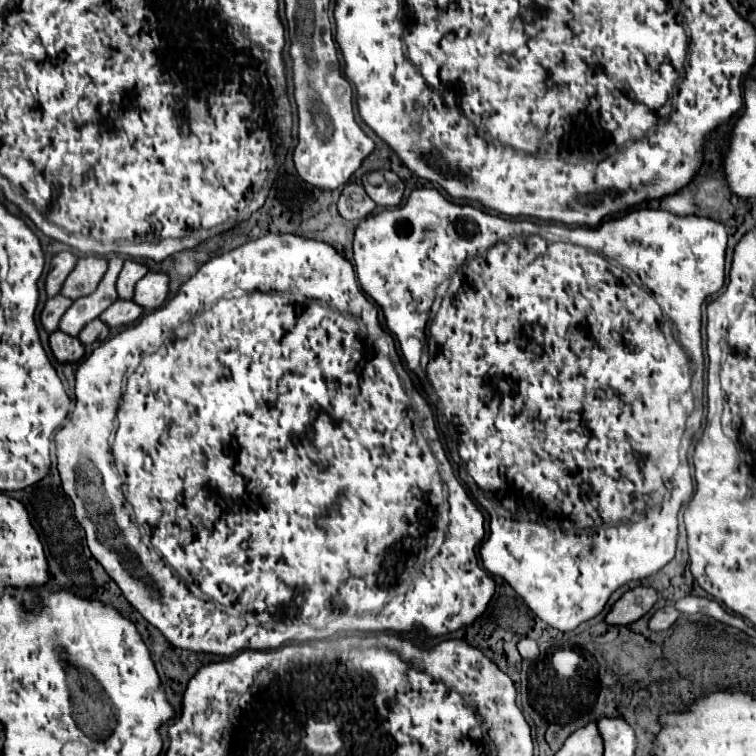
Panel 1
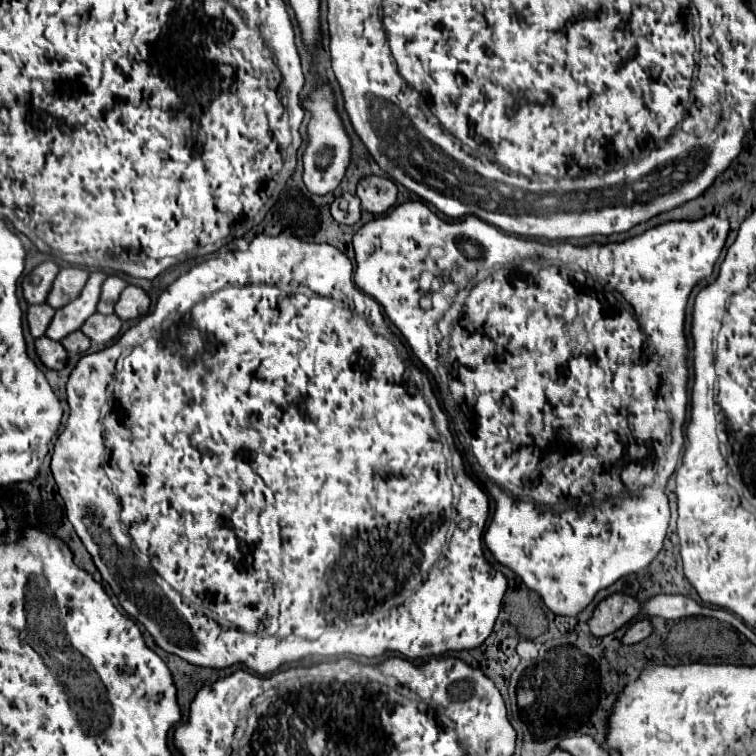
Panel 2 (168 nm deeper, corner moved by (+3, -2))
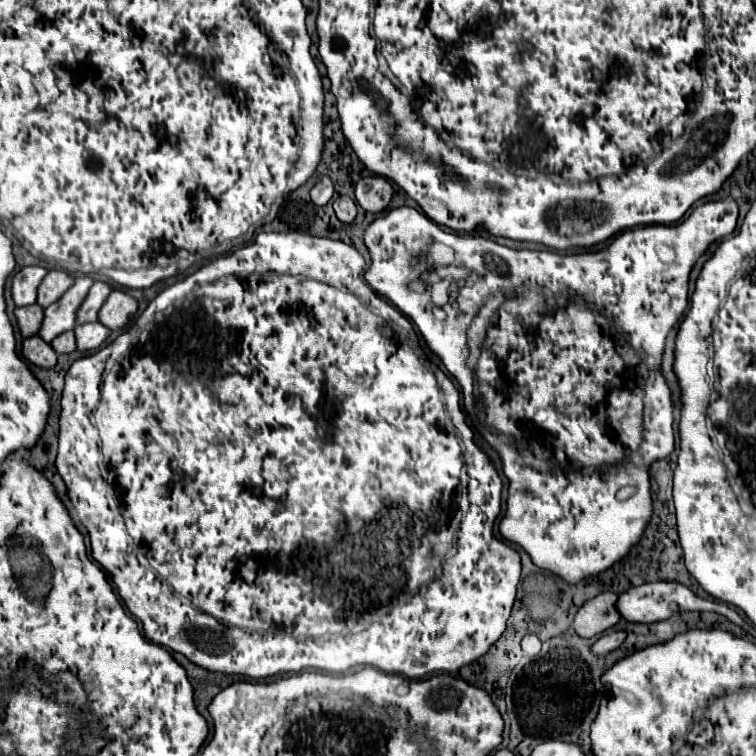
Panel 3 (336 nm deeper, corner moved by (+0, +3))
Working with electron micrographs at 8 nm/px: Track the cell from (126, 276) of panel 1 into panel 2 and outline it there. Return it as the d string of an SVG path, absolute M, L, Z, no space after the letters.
M109 274L109 278L103 282L103 288L101 288L101 300L99 300L97 312L111 314L115 310L115 302L119 300L119 294L123 292L125 286L127 286L127 282L123 278L119 278L117 274Z

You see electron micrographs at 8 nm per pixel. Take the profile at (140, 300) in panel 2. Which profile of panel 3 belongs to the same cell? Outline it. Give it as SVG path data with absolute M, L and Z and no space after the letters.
M112 291L98 311L98 321L110 331L118 331L130 323L136 315L138 303L124 291Z

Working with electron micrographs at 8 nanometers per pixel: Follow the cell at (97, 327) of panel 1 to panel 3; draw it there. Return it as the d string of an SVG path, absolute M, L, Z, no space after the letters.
M68 331L68 333L62 333L58 339L54 339L52 343L52 349L56 353L72 353L76 351L76 339L74 339L74 333Z

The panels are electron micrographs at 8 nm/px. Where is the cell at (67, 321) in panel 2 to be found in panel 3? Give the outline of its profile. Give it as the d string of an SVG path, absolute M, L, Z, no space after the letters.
M74 277L72 287L58 301L54 301L50 307L44 309L44 321L38 331L38 337L50 343L60 333L74 329L74 317L78 305L84 301L92 283L94 281L90 277Z

